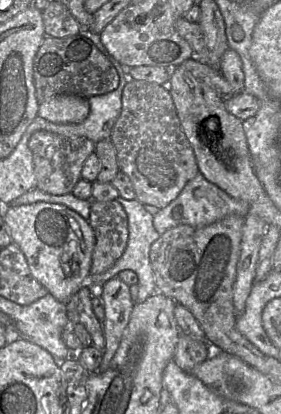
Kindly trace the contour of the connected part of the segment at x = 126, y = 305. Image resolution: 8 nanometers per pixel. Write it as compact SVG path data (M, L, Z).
M118 276L111 278L102 286L100 296L105 307L105 318L102 322L105 347L103 360L97 370L103 371L107 369L119 347L135 302L132 300L129 285Z

